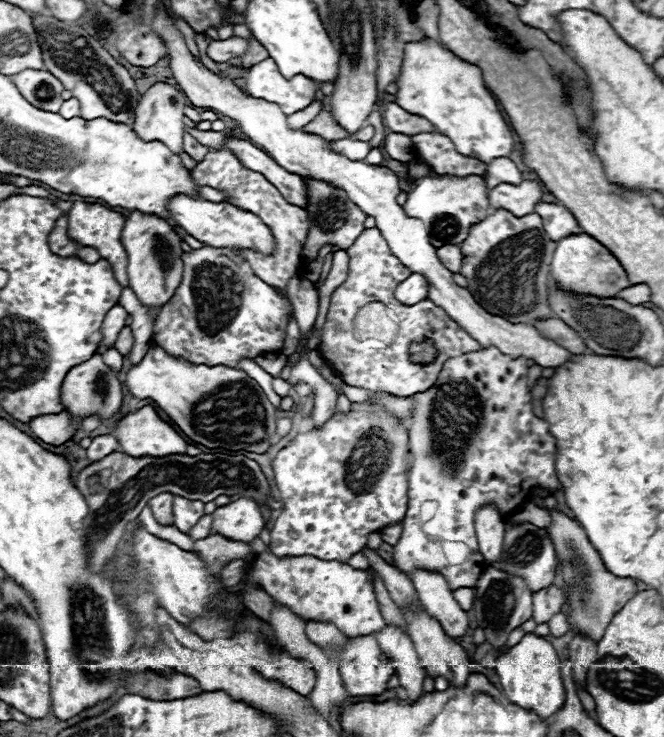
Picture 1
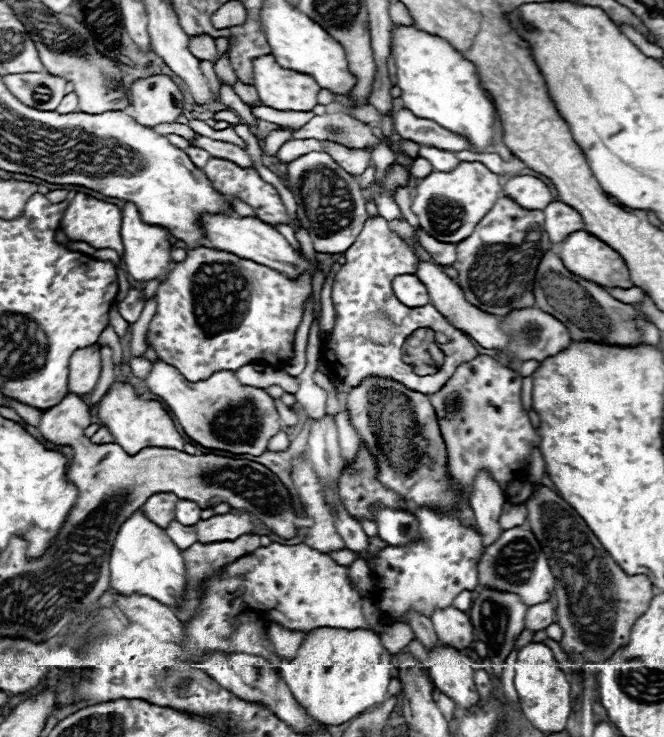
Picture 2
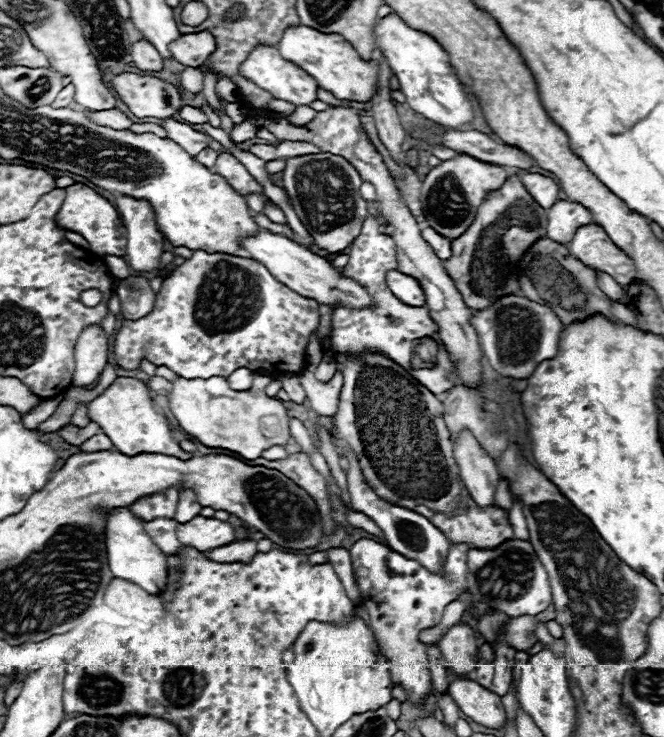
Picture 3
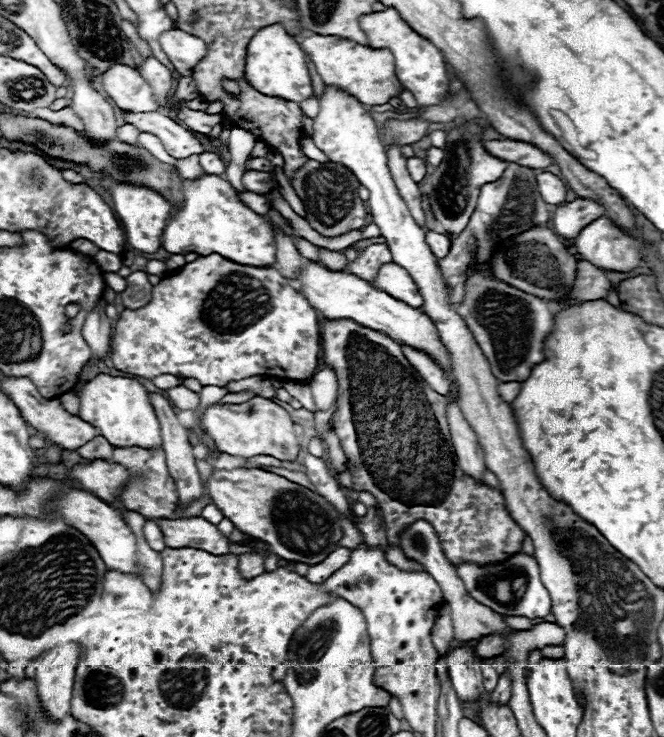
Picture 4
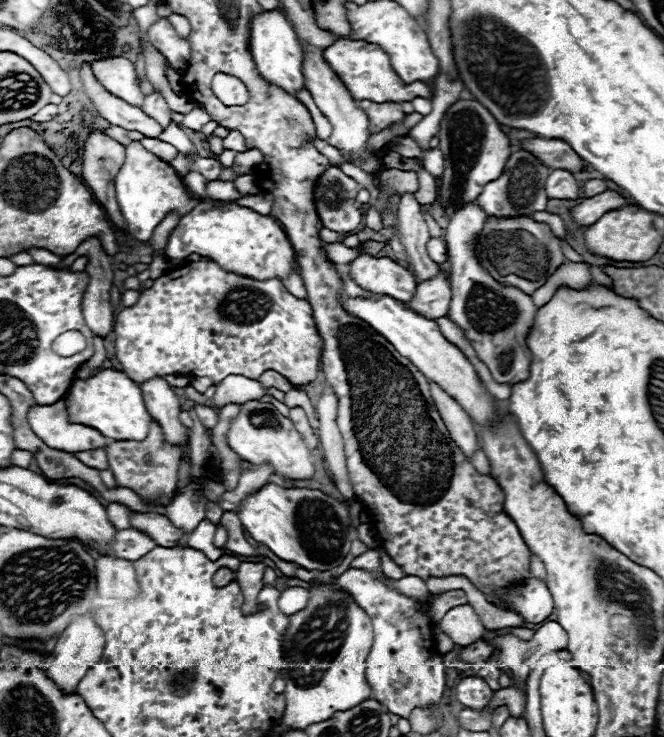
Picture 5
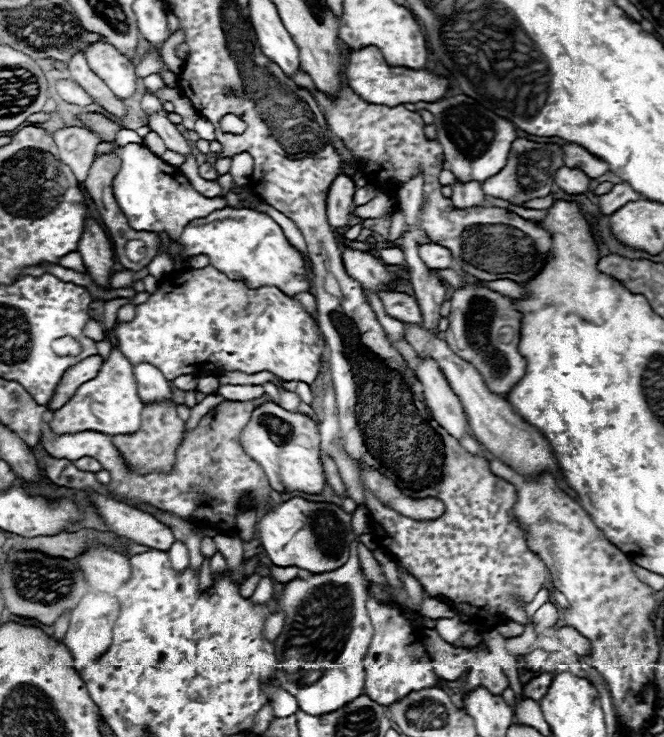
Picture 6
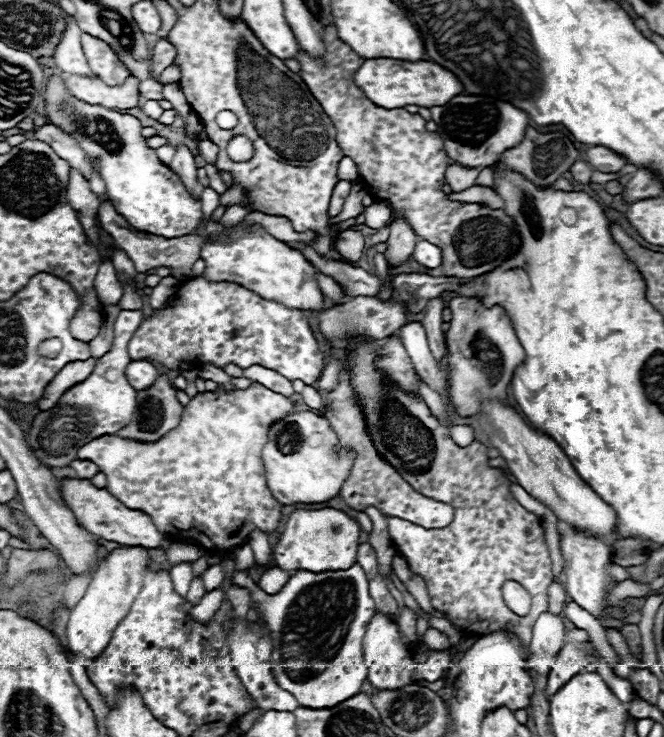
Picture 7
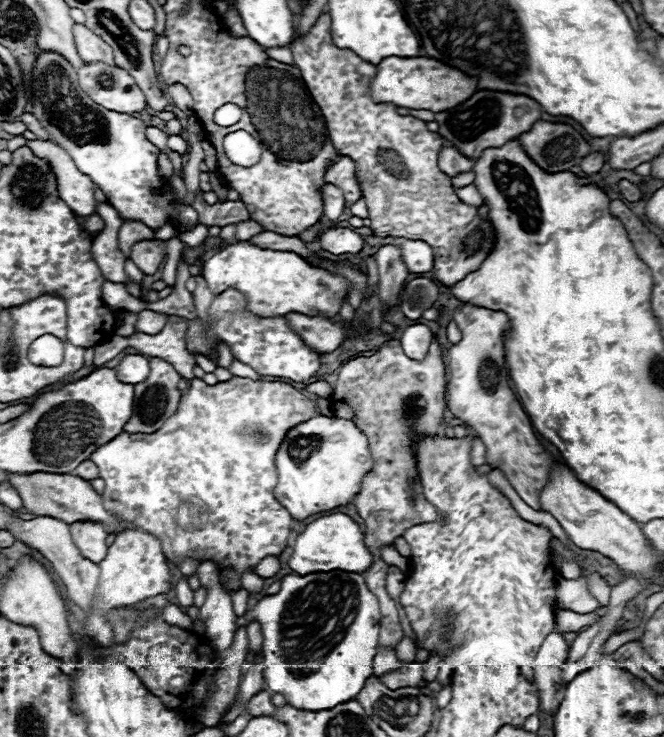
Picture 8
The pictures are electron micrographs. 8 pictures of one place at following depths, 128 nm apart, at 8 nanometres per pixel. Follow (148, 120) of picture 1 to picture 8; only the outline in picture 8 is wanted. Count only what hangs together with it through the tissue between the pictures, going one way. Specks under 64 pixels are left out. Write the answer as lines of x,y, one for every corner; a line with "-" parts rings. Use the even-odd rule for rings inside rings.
82,24
74,26
74,42
76,42
76,50
80,54
80,58
86,64
94,64
94,62
104,62
108,66
114,66
114,54
112,48
96,34
92,34
92,30
88,30

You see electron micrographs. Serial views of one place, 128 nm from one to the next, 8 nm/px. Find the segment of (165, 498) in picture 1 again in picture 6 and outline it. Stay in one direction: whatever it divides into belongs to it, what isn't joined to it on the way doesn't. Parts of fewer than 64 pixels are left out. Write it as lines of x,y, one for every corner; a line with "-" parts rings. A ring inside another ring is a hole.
146,404
142,414
142,426
136,434
112,436
112,444
124,458
126,466
138,474
170,472
176,460
176,448
184,438
184,422
176,414
176,404

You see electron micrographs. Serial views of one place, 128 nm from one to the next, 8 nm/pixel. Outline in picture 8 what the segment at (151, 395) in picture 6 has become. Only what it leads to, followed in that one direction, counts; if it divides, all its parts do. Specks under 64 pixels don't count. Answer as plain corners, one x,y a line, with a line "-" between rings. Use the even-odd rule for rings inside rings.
128,354
120,364
118,364
118,378
128,384
140,384
148,378
150,374
150,362
148,358
140,354

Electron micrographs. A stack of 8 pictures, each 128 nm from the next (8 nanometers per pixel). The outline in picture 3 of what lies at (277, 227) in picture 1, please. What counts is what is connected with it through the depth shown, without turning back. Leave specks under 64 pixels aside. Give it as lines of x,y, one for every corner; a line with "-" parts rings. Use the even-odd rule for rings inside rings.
220,154
212,172
220,174
240,196
260,194
260,196
264,196
264,204
270,202
270,198
264,194
264,188
248,174
244,164
240,164
232,154

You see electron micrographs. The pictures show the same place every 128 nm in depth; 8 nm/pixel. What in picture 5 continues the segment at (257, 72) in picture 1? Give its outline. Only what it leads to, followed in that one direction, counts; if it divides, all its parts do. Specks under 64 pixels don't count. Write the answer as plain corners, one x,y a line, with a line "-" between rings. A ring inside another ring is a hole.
264,12
252,20
252,38
250,38
250,54
256,62
258,74
288,94
296,94
304,88
302,76
302,48
298,44
296,32
288,24
288,20
280,12

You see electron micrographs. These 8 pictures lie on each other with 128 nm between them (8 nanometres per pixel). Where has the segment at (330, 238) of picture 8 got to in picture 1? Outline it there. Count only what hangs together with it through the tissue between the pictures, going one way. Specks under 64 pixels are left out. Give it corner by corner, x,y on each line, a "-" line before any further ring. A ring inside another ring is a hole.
410,274
404,282
400,282
396,286
394,294
396,294
396,300
400,300
402,304
412,306
412,304
428,298
428,282
420,274

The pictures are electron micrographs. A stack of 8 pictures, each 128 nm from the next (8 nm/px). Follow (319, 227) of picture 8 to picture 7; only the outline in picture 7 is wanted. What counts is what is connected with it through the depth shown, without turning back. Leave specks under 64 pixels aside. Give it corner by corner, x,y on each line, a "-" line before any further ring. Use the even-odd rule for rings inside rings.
354,182
352,184
352,194
346,198
346,204
344,204
344,210
340,214
340,218
330,218
330,224
338,224
342,220
348,220
348,218
358,218
360,214
364,214
364,206
360,202
360,182
-
104,200
100,202
100,208
98,208
98,224
102,230
106,230
116,248
120,248
122,252
126,252
126,256
134,262
136,270
138,272
148,272
156,266
166,266
172,270
174,278
182,280
182,276
190,276
190,270
192,270
192,264
200,258
200,248
202,248
202,238
198,236
180,236
180,238
164,238
164,236
156,236
156,234
144,234
144,232
136,232
132,226
128,226
126,218
120,216
116,212
116,208
112,206
110,200
-
250,212
246,216
248,220
252,222
258,222
262,224
270,234
274,234
276,238
292,244
296,240
304,240
306,244
312,240
312,232
306,232
306,234
300,234
300,232
294,232
292,224
288,218
282,218
282,216
268,216
268,214
262,214
262,212

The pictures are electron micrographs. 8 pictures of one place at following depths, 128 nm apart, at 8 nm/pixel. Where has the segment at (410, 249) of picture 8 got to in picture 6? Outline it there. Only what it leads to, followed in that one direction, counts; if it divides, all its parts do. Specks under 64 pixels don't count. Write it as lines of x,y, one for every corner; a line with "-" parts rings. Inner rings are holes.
422,244
420,258
424,260
424,264
428,268
436,268
436,270
452,268
452,254
448,248
444,248
440,244

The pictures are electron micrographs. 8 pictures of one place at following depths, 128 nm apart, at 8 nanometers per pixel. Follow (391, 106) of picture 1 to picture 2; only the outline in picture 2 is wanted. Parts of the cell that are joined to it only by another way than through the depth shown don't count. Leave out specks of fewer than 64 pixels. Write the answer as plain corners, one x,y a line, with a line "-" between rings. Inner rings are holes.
406,108
394,112
392,118
394,118
396,134
406,138
406,140
412,140
416,144
436,146
436,148
442,148
442,150
452,150
452,152
470,150
470,144
468,144
466,138
460,138
460,136
452,134
450,130
444,130
442,126
438,126
432,120
416,118

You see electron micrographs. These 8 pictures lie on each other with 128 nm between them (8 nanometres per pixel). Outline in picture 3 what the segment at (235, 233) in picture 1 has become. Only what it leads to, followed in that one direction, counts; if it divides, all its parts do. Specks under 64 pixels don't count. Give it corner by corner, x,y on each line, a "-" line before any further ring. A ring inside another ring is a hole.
258,230
254,236
244,238
240,246
248,252
248,256
252,260
264,264
272,272
274,278
278,278
288,288
296,290
298,294
304,294
308,298
316,298
318,304
342,302
342,304
348,304
348,306
354,306
354,308
362,308
366,304
370,304
370,296
362,286
358,286
352,280
342,278
342,274
336,268
332,268
332,264
324,256
318,256
316,252
308,250
306,246
302,246
302,244
282,236
282,234

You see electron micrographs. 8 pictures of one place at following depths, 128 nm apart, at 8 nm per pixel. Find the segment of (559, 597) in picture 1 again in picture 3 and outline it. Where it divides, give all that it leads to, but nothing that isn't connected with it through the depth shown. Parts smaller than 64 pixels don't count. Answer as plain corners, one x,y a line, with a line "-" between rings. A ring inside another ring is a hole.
518,616
512,618
510,626
508,626
508,642
512,642
512,646
516,646
516,650
528,650
536,640
534,628
536,624
540,624
538,616

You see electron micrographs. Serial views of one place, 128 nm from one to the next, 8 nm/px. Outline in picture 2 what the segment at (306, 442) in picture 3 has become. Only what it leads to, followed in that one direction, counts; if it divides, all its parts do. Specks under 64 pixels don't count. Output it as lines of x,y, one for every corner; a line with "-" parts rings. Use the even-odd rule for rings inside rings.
276,398
274,404
276,404
276,410
278,410
278,414
280,414
280,418
282,418
282,422
284,422
286,426
294,426
294,424
298,424
298,416
294,414
294,410
290,410
288,406
284,406
280,398

